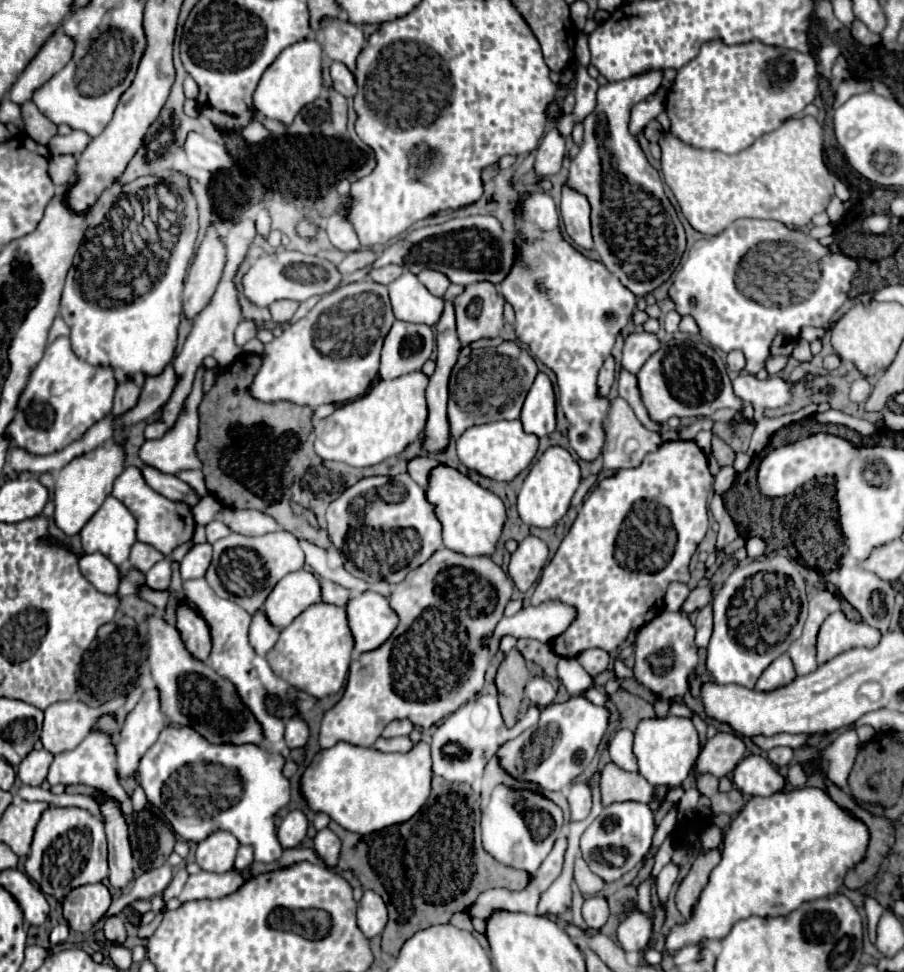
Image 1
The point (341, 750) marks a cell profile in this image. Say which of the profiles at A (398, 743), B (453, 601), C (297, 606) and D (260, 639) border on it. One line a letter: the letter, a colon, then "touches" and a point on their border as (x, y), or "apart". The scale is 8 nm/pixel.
A: touches (392, 752)
B: touches (347, 743)
C: apart
D: apart

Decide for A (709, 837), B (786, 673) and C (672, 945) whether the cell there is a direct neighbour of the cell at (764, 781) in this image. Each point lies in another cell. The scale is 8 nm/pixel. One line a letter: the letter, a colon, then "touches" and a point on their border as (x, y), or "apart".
A: apart
B: apart
C: touches (766, 796)

